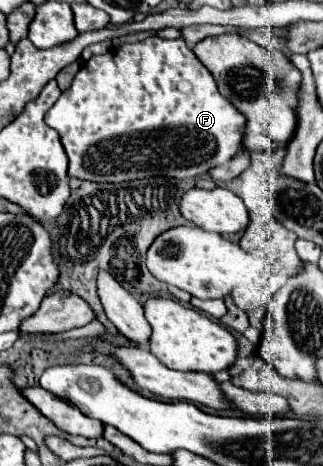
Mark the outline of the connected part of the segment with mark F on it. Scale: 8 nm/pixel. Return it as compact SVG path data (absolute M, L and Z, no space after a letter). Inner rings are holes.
M150 36L102 56L92 56L82 64L72 86L62 92L44 120L60 134L70 160L68 174L90 182L128 182L150 176L196 178L244 150L244 114L218 92L214 76L180 38L162 40Z

